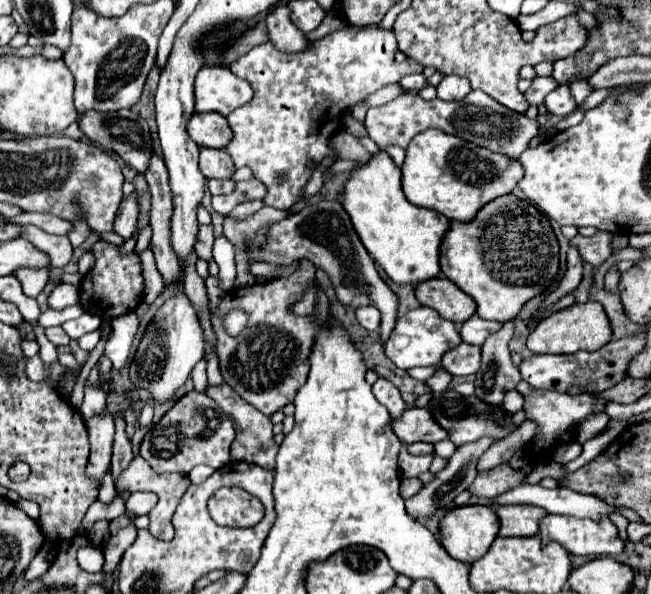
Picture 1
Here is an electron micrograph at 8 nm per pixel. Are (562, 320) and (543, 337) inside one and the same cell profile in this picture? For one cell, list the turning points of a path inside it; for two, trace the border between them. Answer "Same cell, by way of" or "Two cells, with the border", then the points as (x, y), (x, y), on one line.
Same cell, by way of (555, 331)

